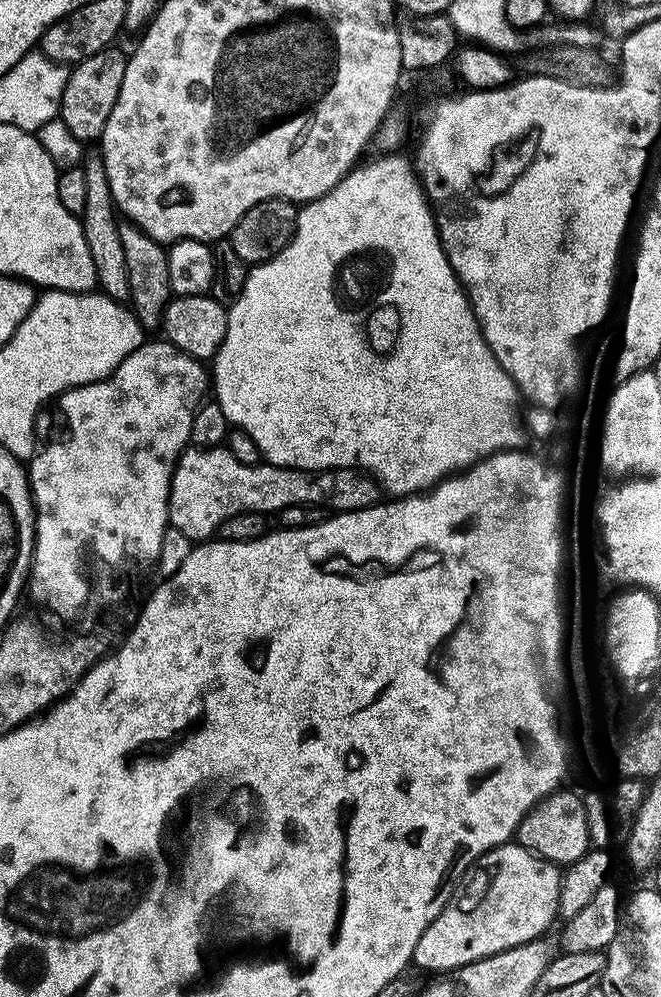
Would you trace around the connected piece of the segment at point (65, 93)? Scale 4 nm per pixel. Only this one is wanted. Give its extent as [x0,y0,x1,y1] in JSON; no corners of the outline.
[58,46,127,141]

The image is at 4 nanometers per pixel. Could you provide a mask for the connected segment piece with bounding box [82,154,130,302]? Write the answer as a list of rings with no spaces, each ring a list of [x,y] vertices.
[[[103,155],[88,156],[82,161],[86,174],[86,206],[82,213],[82,223],[86,234],[86,246],[90,246],[90,258],[94,260],[96,283],[99,291],[111,300],[124,302],[129,299],[130,278],[126,266],[126,254],[122,251],[118,216],[112,203],[110,182],[106,178]]]

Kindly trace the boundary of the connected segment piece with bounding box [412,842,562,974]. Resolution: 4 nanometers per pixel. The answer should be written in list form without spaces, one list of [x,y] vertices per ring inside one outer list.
[[[515,842],[482,854],[459,877],[448,905],[434,922],[430,922],[422,938],[418,938],[412,964],[424,972],[447,974],[502,950],[541,939],[560,910],[558,890],[561,875],[557,865],[539,860],[530,850]]]

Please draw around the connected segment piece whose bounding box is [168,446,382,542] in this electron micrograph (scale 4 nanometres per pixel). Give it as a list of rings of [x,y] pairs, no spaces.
[[[189,446],[176,459],[176,468],[172,472],[172,481],[168,491],[168,523],[173,528],[182,530],[186,538],[194,542],[204,542],[215,537],[226,518],[243,512],[263,512],[279,514],[284,508],[299,504],[313,504],[329,513],[353,512],[381,503],[382,489],[373,477],[355,468],[331,468],[321,472],[307,472],[297,468],[280,468],[277,464],[261,462],[247,464],[238,462],[227,447],[198,448]]]

